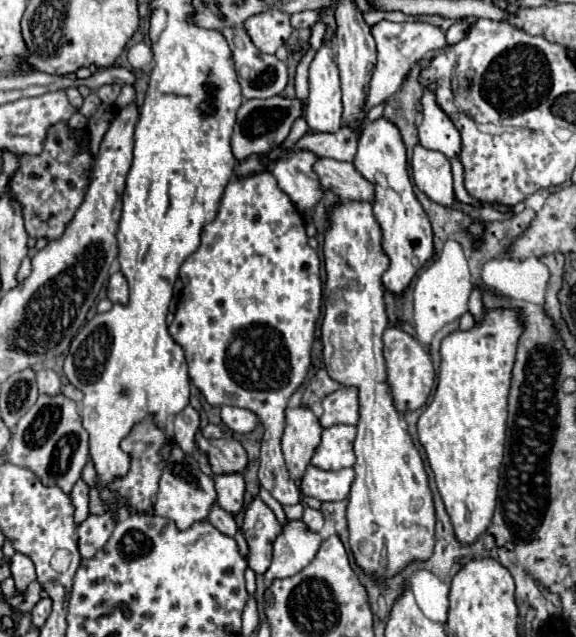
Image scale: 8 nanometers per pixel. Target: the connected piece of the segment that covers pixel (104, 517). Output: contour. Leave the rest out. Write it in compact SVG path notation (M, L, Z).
M105 512L101 516L89 516L83 524L77 526L77 548L83 558L95 556L99 548L109 540L115 520L111 518L111 512Z

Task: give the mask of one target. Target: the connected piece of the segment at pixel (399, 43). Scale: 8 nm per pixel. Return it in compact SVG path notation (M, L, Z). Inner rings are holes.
M381 20L379 24L375 24L371 28L371 32L373 32L373 38L377 42L377 52L379 52L377 58L379 58L379 62L377 62L375 70L373 70L369 96L367 96L367 110L371 110L375 104L385 102L387 98L391 98L399 90L399 86L401 86L407 70L411 68L411 64L425 58L425 54L447 46L445 32L439 26L433 26L429 22L401 22L399 24L399 22Z

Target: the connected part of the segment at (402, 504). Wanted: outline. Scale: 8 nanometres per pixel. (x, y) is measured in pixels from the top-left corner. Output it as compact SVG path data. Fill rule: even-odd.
M343 202L339 206L335 206L331 210L331 226L325 234L325 244L323 244L323 252L325 252L325 270L327 270L327 284L325 284L325 318L323 318L323 326L321 326L321 340L323 340L323 360L325 360L325 368L329 372L329 376L333 380L337 380L343 386L357 386L359 388L359 424L357 424L357 438L355 438L355 456L357 456L357 464L355 464L355 482L351 486L351 494L349 494L349 504L347 504L347 524L349 524L349 546L353 552L353 558L357 562L357 566L361 570L365 570L367 574L373 576L373 580L377 582L377 586L385 586L385 580L403 572L411 562L417 560L429 560L433 554L433 528L435 528L435 508L433 508L433 498L431 498L431 490L429 490L429 482L427 482L427 472L423 468L421 456L415 450L411 436L407 432L407 422L403 420L403 416L397 412L391 396L389 396L389 386L385 382L385 358L383 358L383 332L387 328L387 314L385 314L385 304L383 304L383 284L381 284L381 276L389 266L389 258L385 256L385 252L381 250L381 228L373 216L373 208L369 202Z

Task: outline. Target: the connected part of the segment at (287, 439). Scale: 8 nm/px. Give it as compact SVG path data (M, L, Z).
M287 408L287 426L283 432L283 456L287 462L287 470L291 480L301 486L301 478L305 474L305 468L309 466L309 460L315 452L315 448L321 442L321 424L311 412L311 408Z

